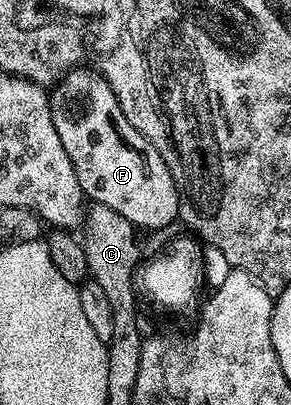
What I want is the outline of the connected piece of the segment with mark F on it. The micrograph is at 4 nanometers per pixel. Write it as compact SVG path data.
M91 67L72 69L71 72L63 74L58 84L50 90L49 96L53 127L57 127L61 147L65 147L73 163L73 171L84 194L94 204L103 204L123 215L136 230L154 231L172 224L181 205L181 198L177 195L177 187L173 183L173 175L169 175L169 167L165 167L165 159L161 159L153 143L143 136L140 129L133 127L129 119L125 119L117 97L113 95L106 79Z

